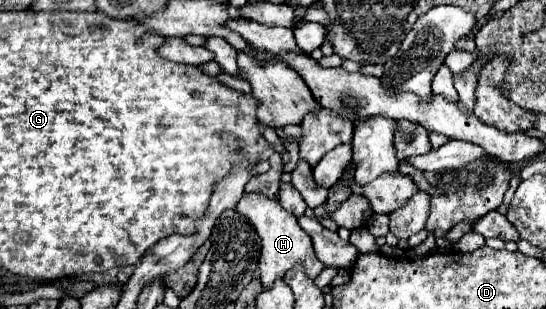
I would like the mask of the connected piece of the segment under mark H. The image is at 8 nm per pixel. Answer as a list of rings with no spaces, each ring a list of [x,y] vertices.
[[[251,192],[251,194],[243,194],[243,198],[239,200],[235,210],[241,212],[255,226],[255,232],[259,234],[259,238],[263,242],[261,256],[259,256],[259,276],[261,276],[263,288],[269,288],[275,278],[283,278],[283,274],[299,262],[305,264],[305,270],[311,278],[319,276],[319,272],[323,270],[323,264],[315,256],[311,238],[299,228],[297,218],[291,212],[287,212],[277,200]]]

